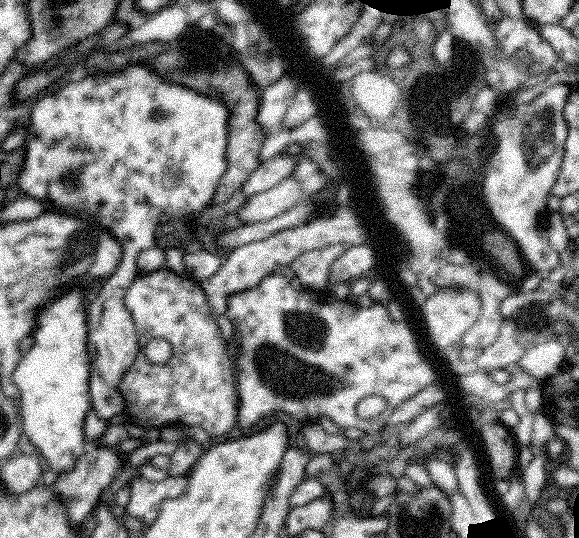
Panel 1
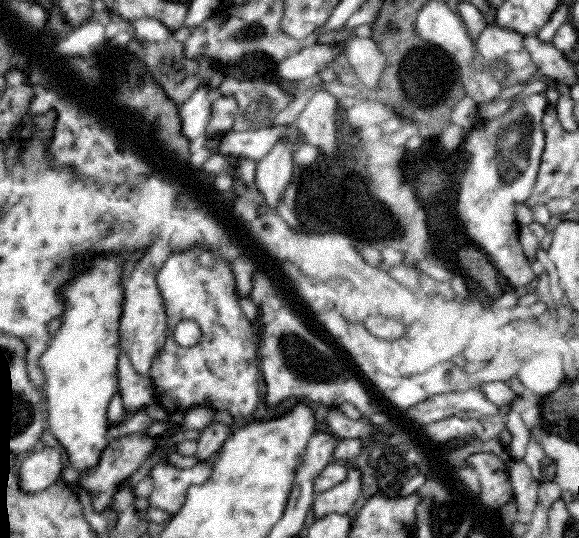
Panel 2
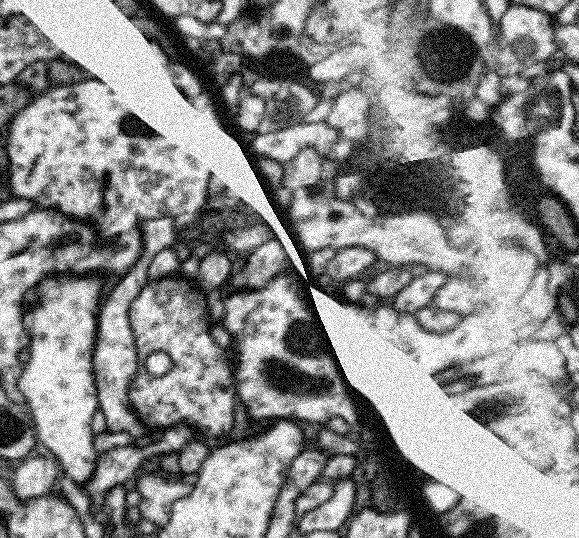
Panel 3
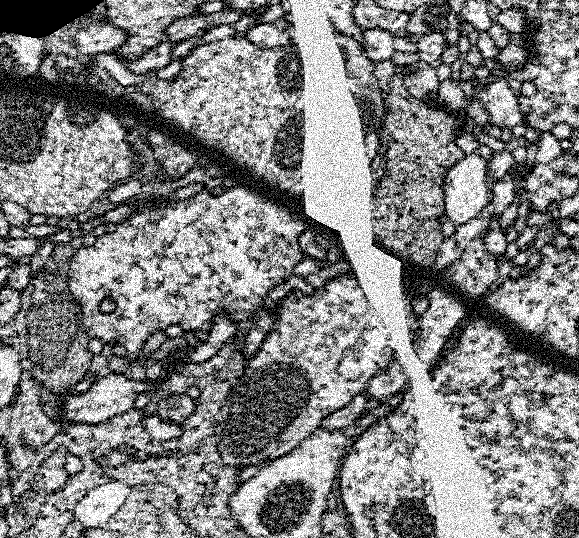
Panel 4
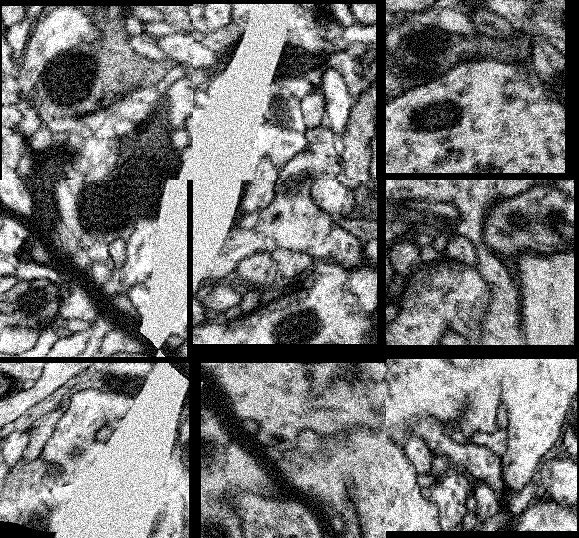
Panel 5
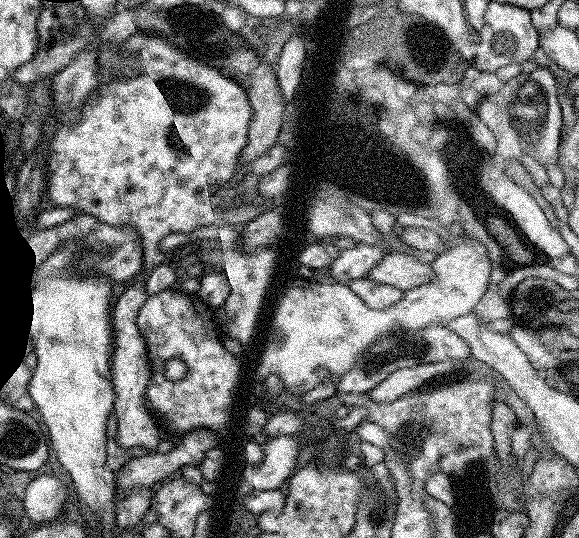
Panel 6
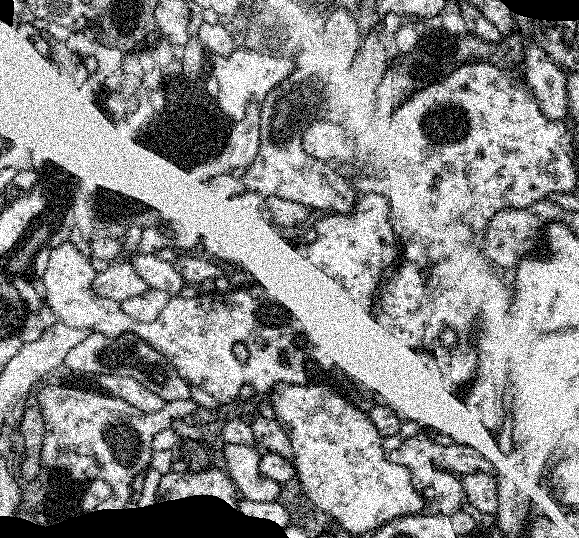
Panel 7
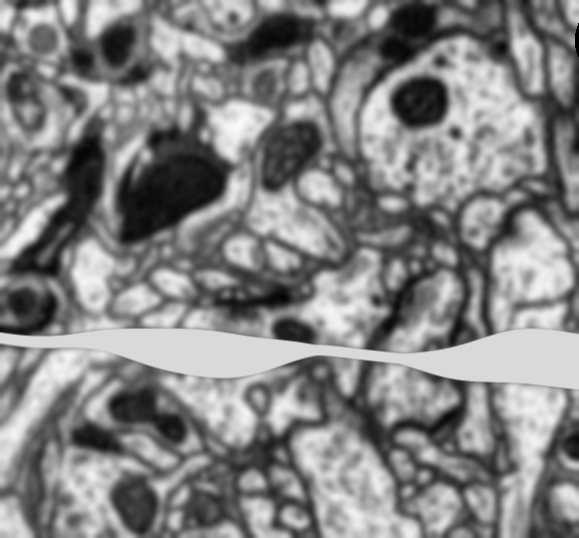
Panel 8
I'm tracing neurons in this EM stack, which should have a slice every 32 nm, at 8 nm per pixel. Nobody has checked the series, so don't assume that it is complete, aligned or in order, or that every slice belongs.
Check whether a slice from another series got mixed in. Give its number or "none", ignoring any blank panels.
4

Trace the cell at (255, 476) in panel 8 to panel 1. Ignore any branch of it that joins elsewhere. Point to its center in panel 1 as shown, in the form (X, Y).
(319, 464)

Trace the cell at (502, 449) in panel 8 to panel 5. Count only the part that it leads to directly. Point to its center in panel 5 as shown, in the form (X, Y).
(497, 441)

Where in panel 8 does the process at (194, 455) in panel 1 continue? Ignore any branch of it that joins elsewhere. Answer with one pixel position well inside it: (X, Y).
(400, 461)

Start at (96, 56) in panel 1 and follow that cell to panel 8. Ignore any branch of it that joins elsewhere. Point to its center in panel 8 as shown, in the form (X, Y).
(409, 29)

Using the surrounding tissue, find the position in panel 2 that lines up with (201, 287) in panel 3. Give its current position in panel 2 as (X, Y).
(223, 259)

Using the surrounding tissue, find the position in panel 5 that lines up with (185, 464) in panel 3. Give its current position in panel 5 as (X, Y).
(426, 467)

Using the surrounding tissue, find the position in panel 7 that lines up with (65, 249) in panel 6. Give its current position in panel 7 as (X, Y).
(564, 234)

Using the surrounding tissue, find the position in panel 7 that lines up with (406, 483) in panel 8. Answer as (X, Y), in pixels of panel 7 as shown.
(391, 435)

